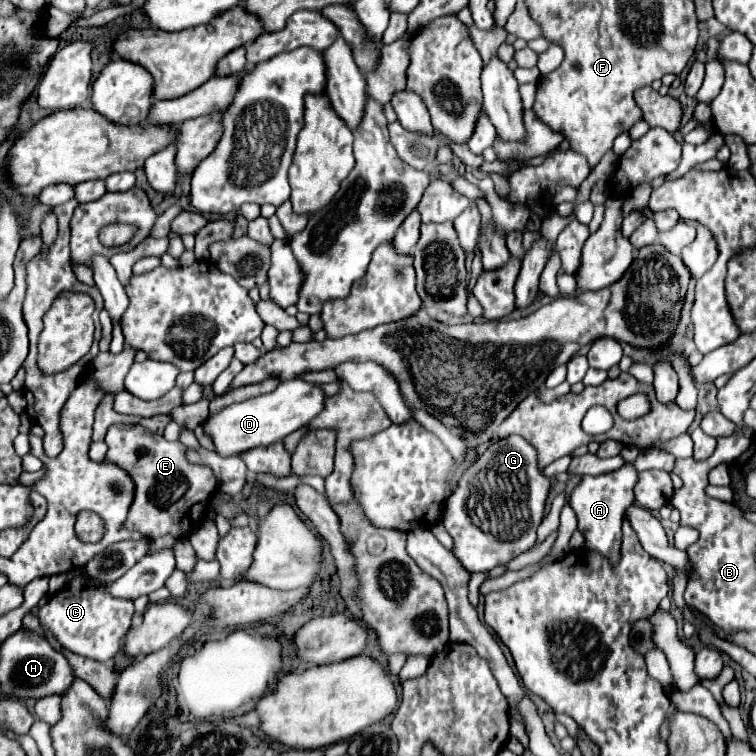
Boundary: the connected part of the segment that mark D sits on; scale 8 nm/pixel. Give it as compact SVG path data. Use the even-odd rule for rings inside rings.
M302 378L284 380L274 392L244 400L240 404L232 404L204 420L202 426L212 436L216 452L220 456L238 456L250 448L268 446L278 440L284 440L288 434L308 426L312 418L322 412L324 398L326 394L318 384L306 382Z

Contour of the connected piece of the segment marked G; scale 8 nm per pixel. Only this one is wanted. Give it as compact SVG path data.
M510 436L506 440L490 444L482 458L462 474L454 494L446 500L444 506L444 526L454 540L454 556L468 572L488 572L526 552L536 542L536 528L540 526L544 516L548 490L550 480L538 468L536 452L524 438Z

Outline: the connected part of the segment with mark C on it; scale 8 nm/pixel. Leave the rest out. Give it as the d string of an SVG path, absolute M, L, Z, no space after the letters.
M84 568L74 570L74 578L62 586L48 602L40 608L40 622L44 630L52 632L58 642L74 654L92 658L92 660L112 660L120 650L122 638L130 628L134 602L110 596L110 582L98 582L86 574Z

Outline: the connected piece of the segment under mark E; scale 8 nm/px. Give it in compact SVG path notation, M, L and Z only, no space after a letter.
M114 424L106 434L110 454L106 460L124 468L136 482L134 504L128 512L124 527L138 531L146 538L158 538L164 534L188 536L198 524L206 504L216 490L216 478L208 466L198 466L186 460L186 446L182 442L168 442L142 426Z

